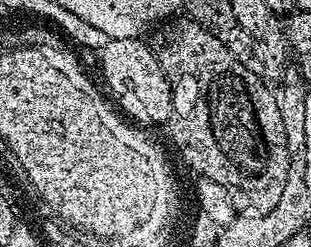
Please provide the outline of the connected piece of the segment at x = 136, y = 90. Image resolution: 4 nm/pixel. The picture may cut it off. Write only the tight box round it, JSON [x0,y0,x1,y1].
[98,38,172,123]

